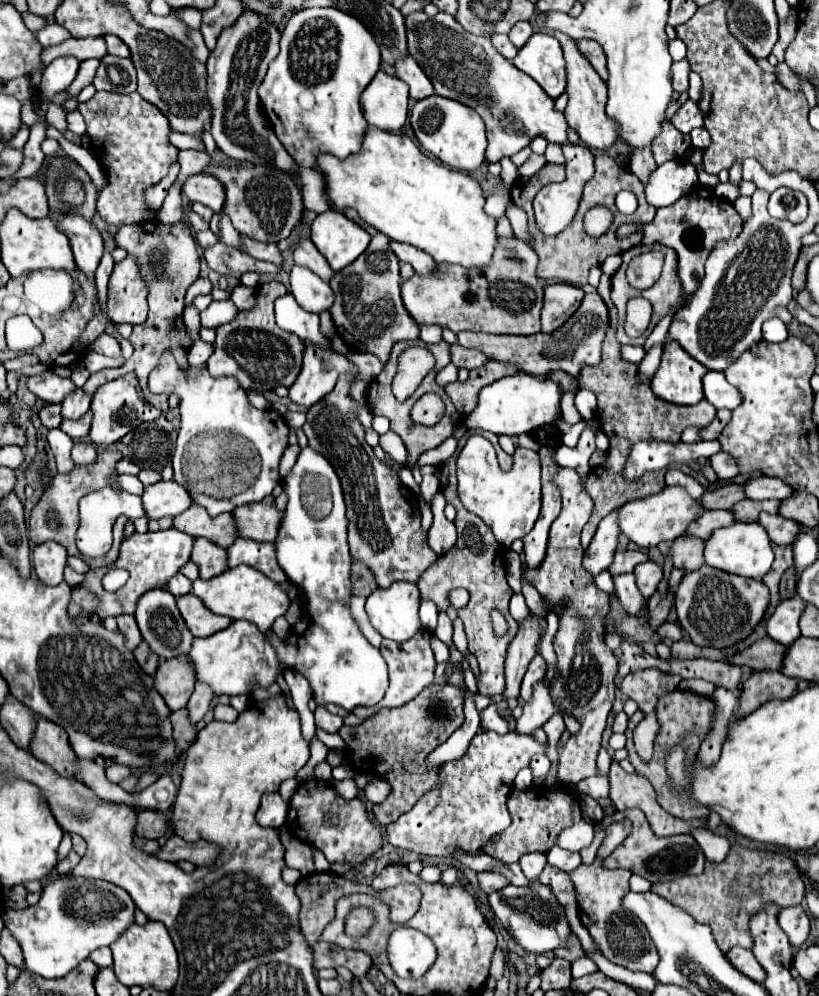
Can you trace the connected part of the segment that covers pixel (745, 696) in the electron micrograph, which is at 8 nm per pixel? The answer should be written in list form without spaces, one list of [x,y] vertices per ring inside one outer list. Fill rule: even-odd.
[[[754,671],[744,683],[740,709],[736,717],[744,717],[770,699],[788,699],[796,693],[798,681],[782,675],[780,671]]]

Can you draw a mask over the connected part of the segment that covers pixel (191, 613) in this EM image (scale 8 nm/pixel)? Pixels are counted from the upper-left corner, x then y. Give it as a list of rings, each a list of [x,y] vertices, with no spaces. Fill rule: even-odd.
[[[192,593],[176,597],[176,605],[194,637],[210,637],[214,631],[222,631],[226,625],[232,623],[230,617],[218,617],[210,613]]]

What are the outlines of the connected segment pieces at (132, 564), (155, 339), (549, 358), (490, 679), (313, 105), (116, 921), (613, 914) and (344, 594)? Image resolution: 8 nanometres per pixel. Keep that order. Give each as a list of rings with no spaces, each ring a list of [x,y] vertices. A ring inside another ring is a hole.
[[[166,529],[166,531],[156,531],[156,533],[134,533],[132,537],[122,541],[120,547],[120,557],[118,557],[118,569],[126,569],[130,573],[130,579],[126,581],[126,585],[114,593],[106,591],[102,587],[102,577],[112,569],[112,567],[102,567],[98,571],[88,571],[84,575],[84,581],[80,583],[82,589],[88,589],[90,593],[94,593],[98,597],[98,607],[94,609],[94,615],[104,621],[106,617],[116,617],[122,613],[134,613],[136,611],[136,603],[142,597],[142,593],[152,591],[152,589],[164,589],[168,579],[172,575],[178,573],[178,569],[190,559],[190,549],[192,549],[194,537],[176,531],[176,529]]]
[[[156,219],[140,223],[140,225],[124,225],[116,233],[116,245],[122,249],[128,249],[138,257],[138,263],[142,267],[142,277],[146,277],[148,283],[148,305],[150,313],[144,325],[134,327],[134,335],[130,335],[130,341],[134,345],[132,357],[118,369],[102,369],[98,373],[92,373],[90,379],[82,389],[86,393],[96,393],[96,389],[108,381],[120,379],[126,373],[134,373],[138,377],[138,383],[146,401],[150,401],[156,408],[168,411],[168,395],[156,395],[148,389],[148,377],[160,363],[160,357],[166,351],[172,351],[178,365],[182,369],[188,367],[188,349],[190,349],[190,337],[184,329],[182,311],[184,311],[184,295],[186,289],[198,279],[200,273],[200,255],[196,241],[186,225],[164,225]]]
[[[588,293],[582,299],[580,309],[554,333],[536,333],[528,337],[520,335],[488,335],[476,331],[460,331],[458,345],[466,349],[478,349],[490,359],[518,363],[520,371],[546,377],[552,371],[564,371],[572,379],[580,377],[580,369],[586,365],[598,365],[602,361],[602,343],[610,325],[610,315],[604,299],[598,293]]]
[[[456,455],[450,457],[446,463],[440,465],[440,491],[444,493],[446,501],[456,507],[458,515],[454,519],[454,525],[458,529],[458,543],[454,551],[450,551],[444,557],[438,557],[434,565],[430,565],[420,581],[420,597],[426,601],[434,601],[438,611],[448,609],[448,591],[456,587],[464,587],[470,593],[470,601],[464,609],[460,609],[460,619],[464,621],[466,637],[468,637],[468,651],[476,655],[478,665],[480,665],[480,675],[478,675],[478,693],[484,697],[494,697],[502,695],[505,689],[505,659],[510,641],[518,632],[518,623],[512,619],[508,613],[508,603],[512,597],[512,589],[506,583],[506,571],[504,571],[504,549],[494,541],[494,535],[490,529],[484,525],[484,521],[470,511],[464,509],[464,505],[458,501],[456,493]],[[500,609],[500,613],[508,621],[508,633],[502,637],[494,635],[492,623],[490,623],[490,611]]]
[[[312,7],[298,11],[288,23],[280,39],[280,55],[270,63],[268,73],[258,89],[266,121],[274,125],[274,133],[284,149],[302,167],[314,167],[318,153],[332,153],[338,159],[356,153],[362,145],[368,123],[360,109],[360,93],[380,69],[380,49],[374,35],[354,15],[330,7]]]
[[[66,877],[62,881],[48,883],[36,905],[26,909],[6,909],[4,925],[24,951],[26,971],[44,979],[64,977],[80,961],[84,961],[94,949],[112,945],[130,925],[134,925],[134,903],[130,895],[100,879]],[[98,897],[106,897],[106,905],[98,905]]]
[[[622,821],[622,823],[614,823],[606,829],[606,837],[598,849],[596,861],[588,867],[588,865],[580,865],[578,869],[574,869],[570,873],[570,879],[574,883],[576,895],[578,895],[578,905],[580,905],[580,919],[584,923],[584,927],[590,931],[590,935],[594,937],[594,941],[598,943],[602,955],[606,959],[610,959],[616,965],[622,965],[630,971],[646,971],[652,973],[654,967],[658,965],[658,951],[656,945],[650,941],[650,935],[646,933],[646,927],[630,913],[626,913],[620,905],[622,897],[630,891],[628,887],[628,879],[632,873],[626,873],[624,869],[606,869],[602,867],[604,857],[608,857],[620,843],[622,839],[626,839],[630,833],[630,823]]]
[[[304,447],[292,471],[282,479],[282,487],[288,495],[288,507],[274,541],[276,559],[288,581],[304,591],[304,617],[296,625],[298,635],[294,639],[282,641],[274,631],[268,631],[266,637],[284,669],[296,669],[306,675],[318,705],[334,703],[346,711],[358,705],[376,705],[386,693],[388,669],[380,651],[368,643],[350,611],[352,559],[346,541],[346,505],[338,475],[326,457]],[[310,507],[330,507],[330,513],[314,519]]]

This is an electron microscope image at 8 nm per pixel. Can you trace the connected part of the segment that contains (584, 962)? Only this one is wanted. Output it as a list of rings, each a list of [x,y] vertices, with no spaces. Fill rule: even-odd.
[[[586,955],[571,964],[571,974],[573,978],[580,978],[596,971],[598,971],[597,965]]]

